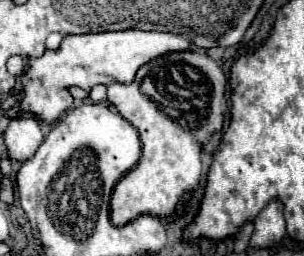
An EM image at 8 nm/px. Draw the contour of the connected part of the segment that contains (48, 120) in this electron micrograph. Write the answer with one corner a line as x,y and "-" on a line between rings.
123,30
123,32
101,32
101,34
79,34
79,36
65,36
61,42
59,50
47,50
39,58
27,58
27,68
21,74
21,86
23,86
23,100
21,100
21,112
33,114
41,118
45,124
55,124
63,112
69,110
73,104
73,96
69,94
71,86
79,86
90,92
97,84
131,84
135,78
137,70
145,64
151,62
153,58
159,58
167,52
179,52
179,50
189,50
191,42
185,36
175,36
169,32
141,32
141,30

